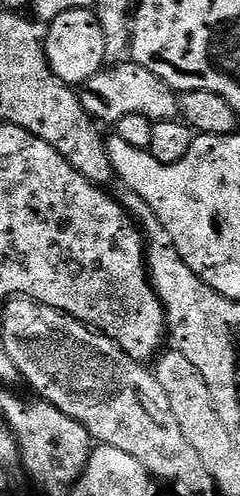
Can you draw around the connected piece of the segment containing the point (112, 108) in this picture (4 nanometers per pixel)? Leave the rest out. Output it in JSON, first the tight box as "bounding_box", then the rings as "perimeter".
{"bounding_box":[77,61,179,125],"perimeter":[[[124,61],[98,71],[93,78],[81,84],[77,94],[85,113],[89,113],[92,119],[103,125],[106,123],[108,125],[117,124],[121,121],[121,117],[129,117],[129,113],[141,113],[153,121],[175,119],[179,115],[179,95],[168,83],[161,81],[161,77],[153,77],[153,73],[149,73],[149,69],[145,69],[140,63],[134,61]]]}

